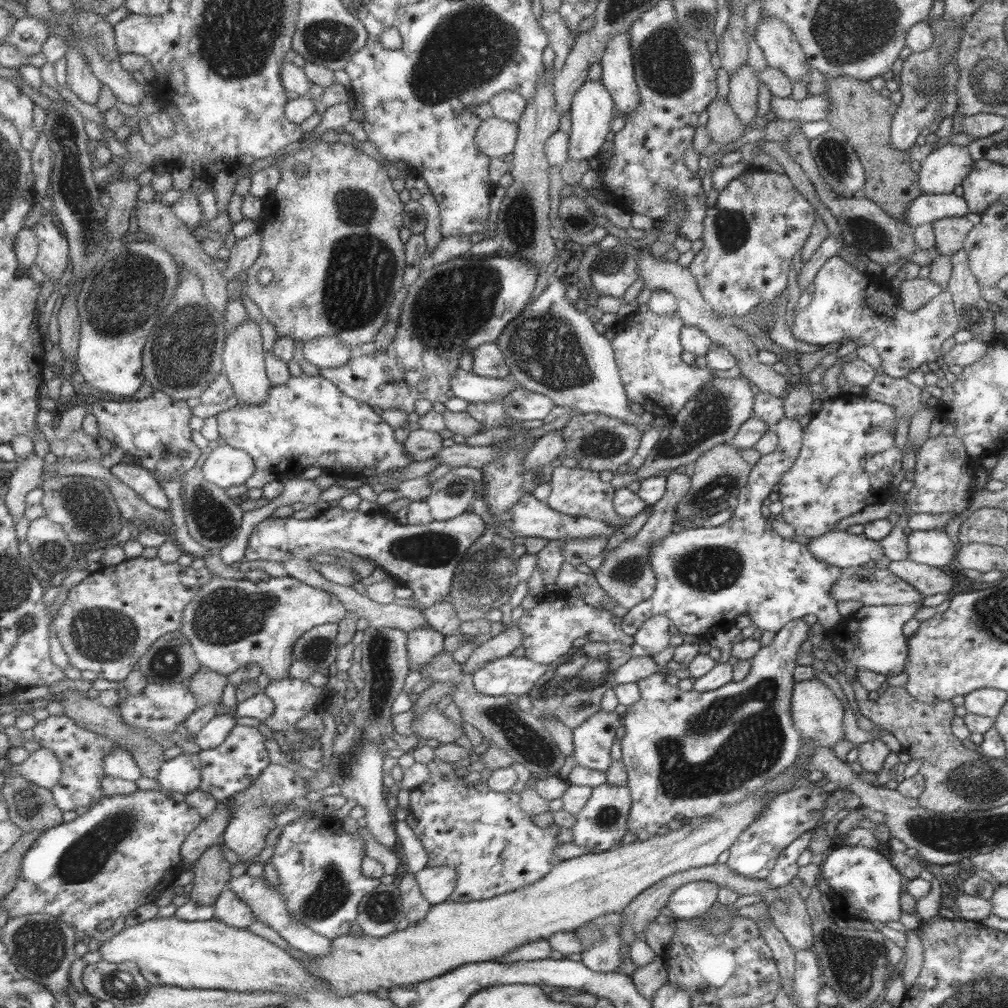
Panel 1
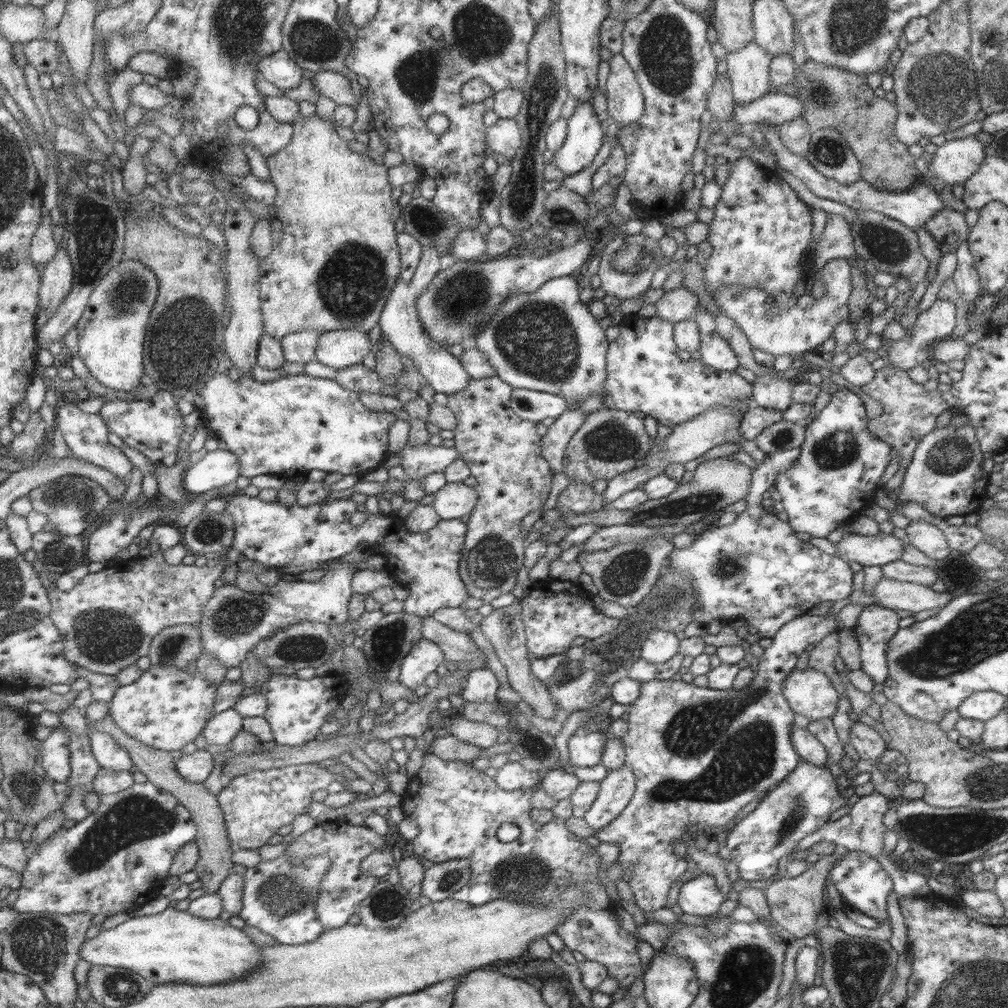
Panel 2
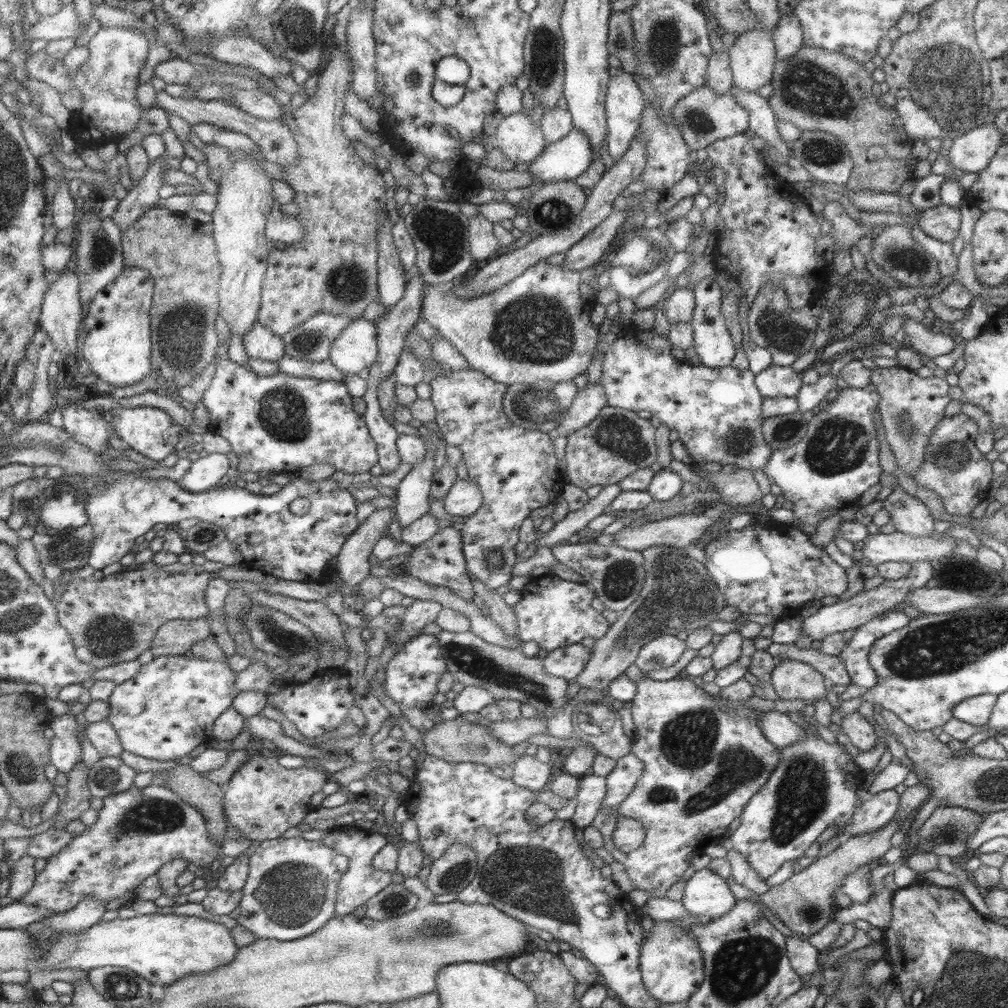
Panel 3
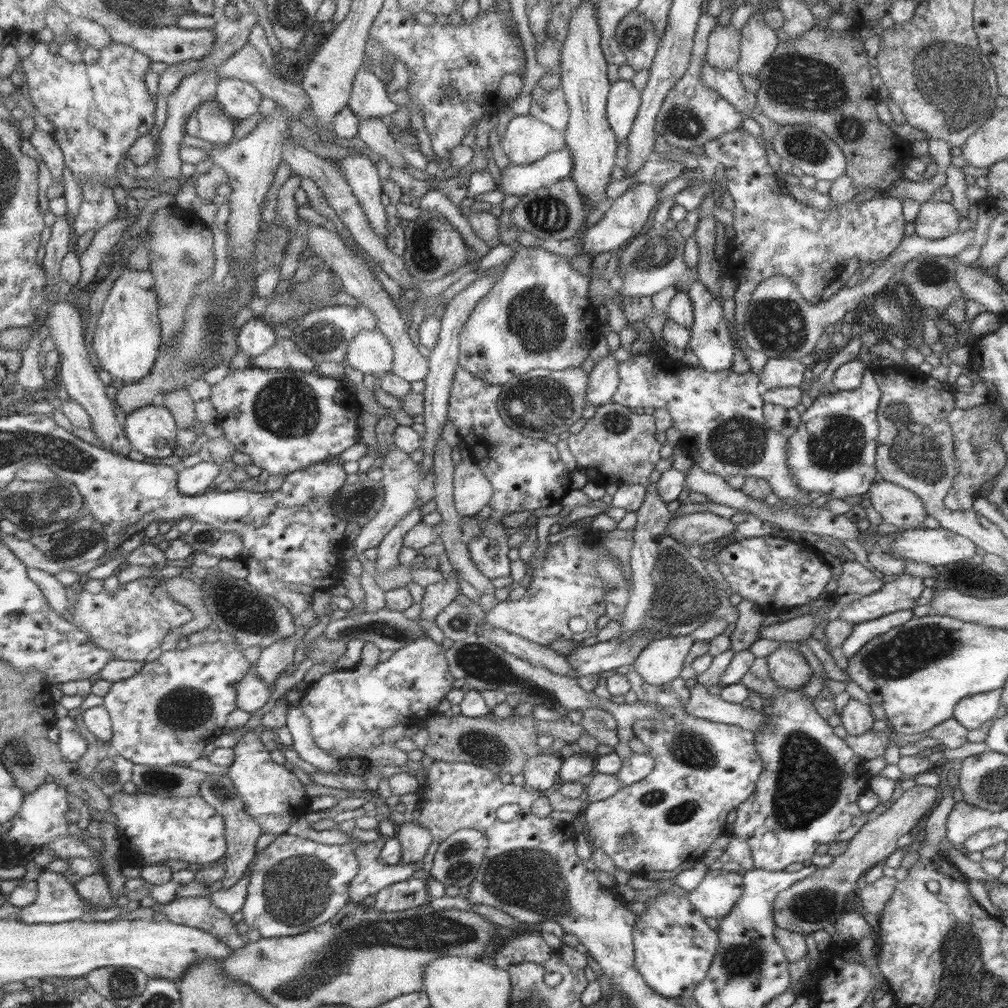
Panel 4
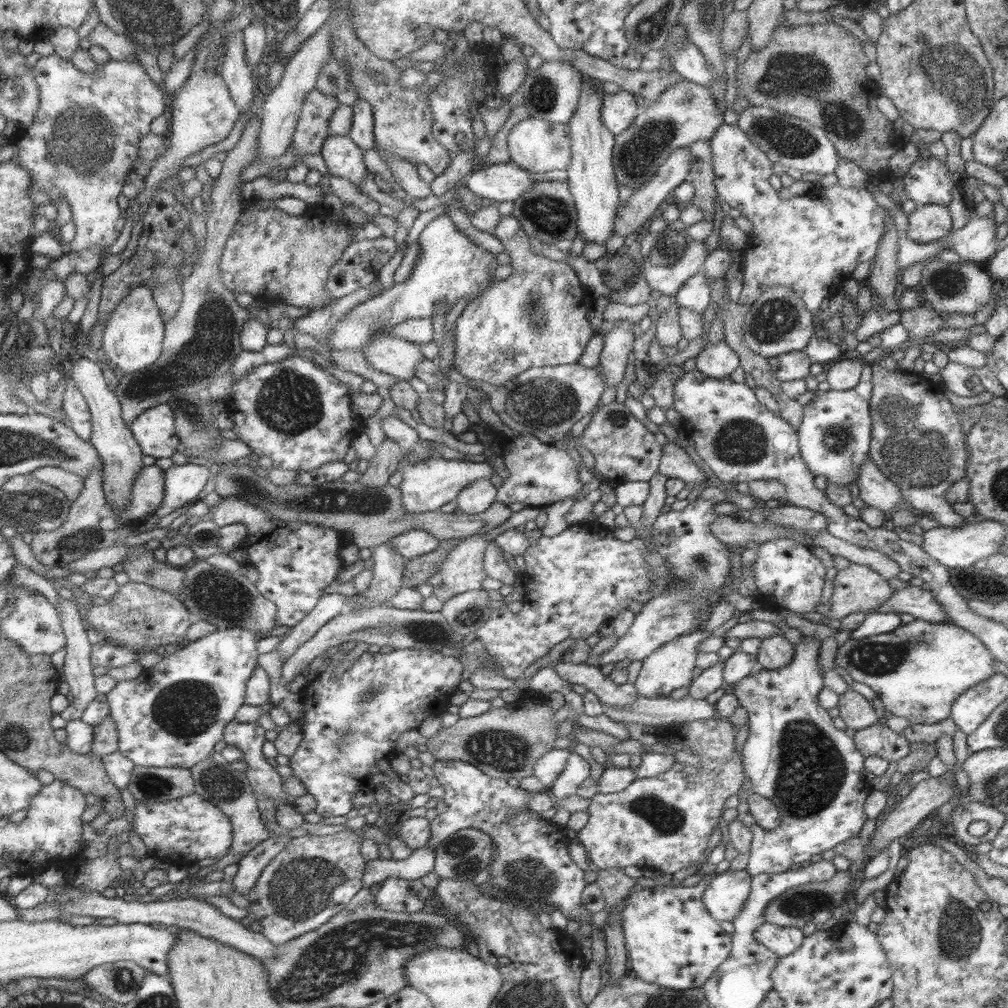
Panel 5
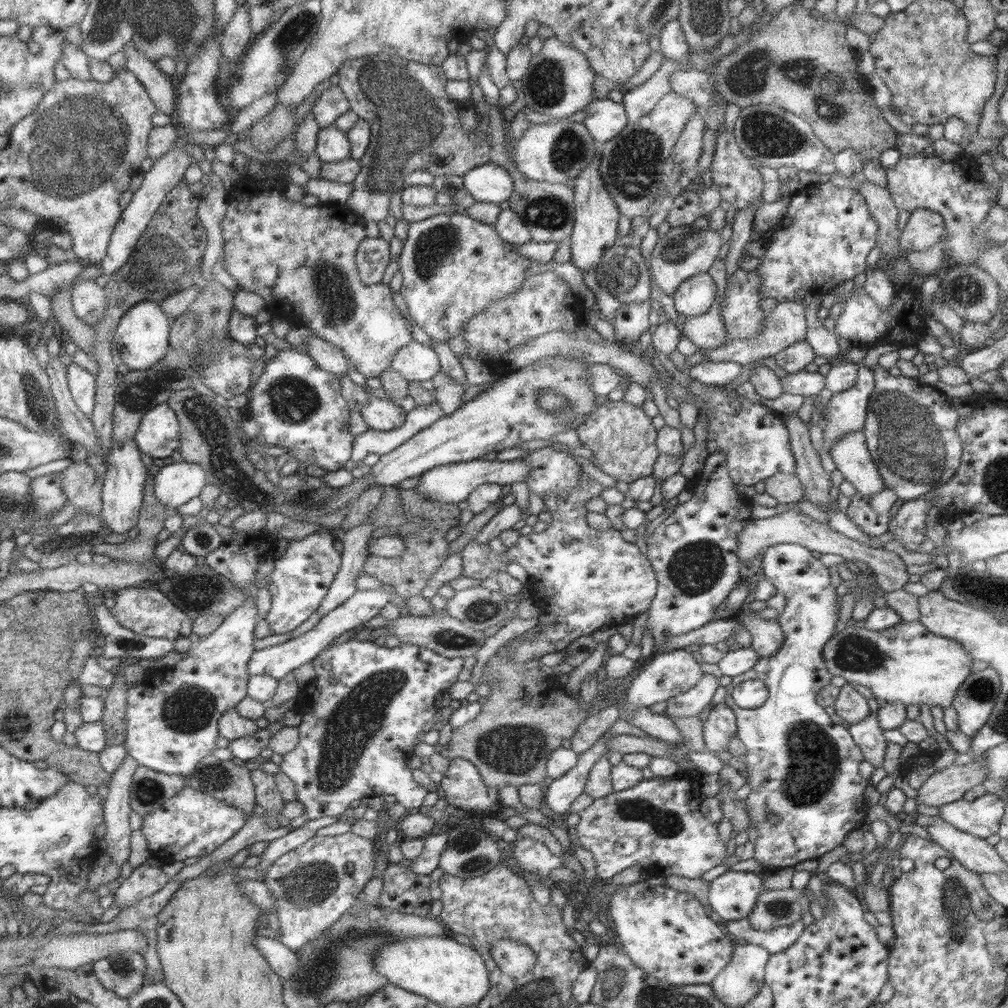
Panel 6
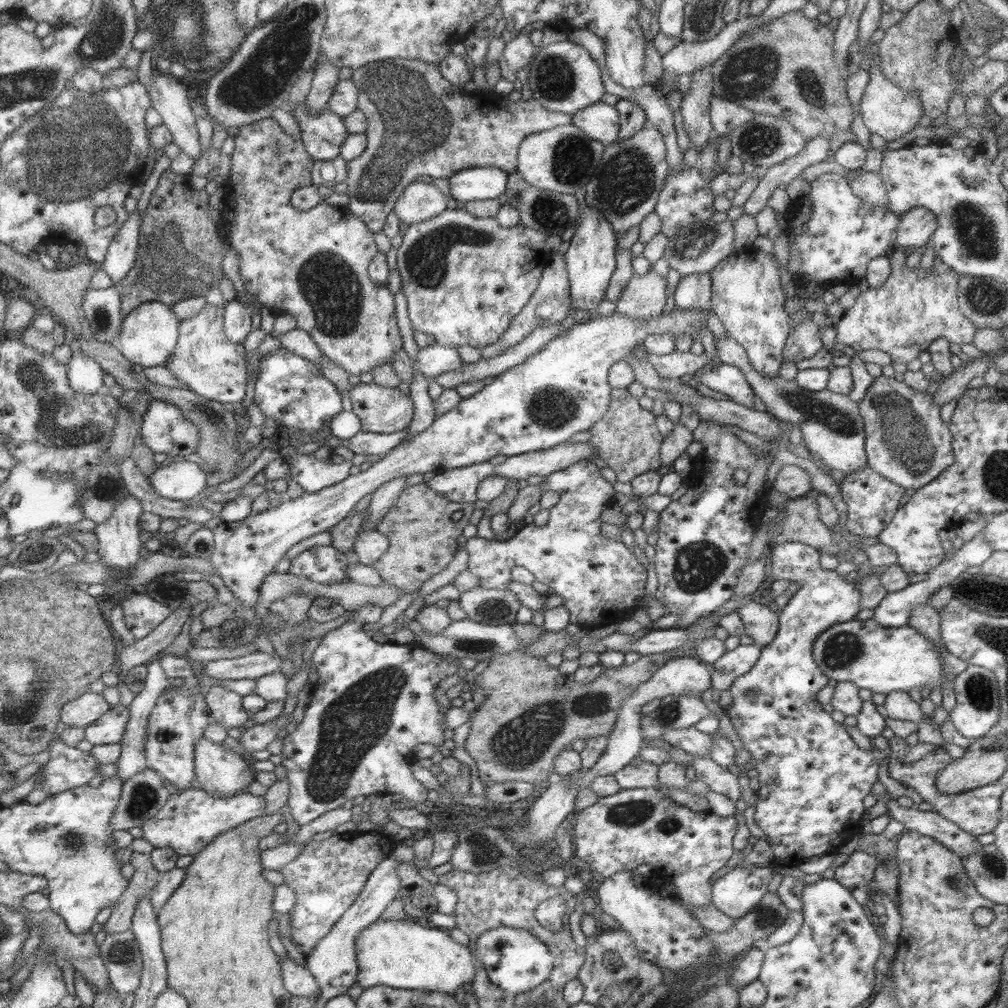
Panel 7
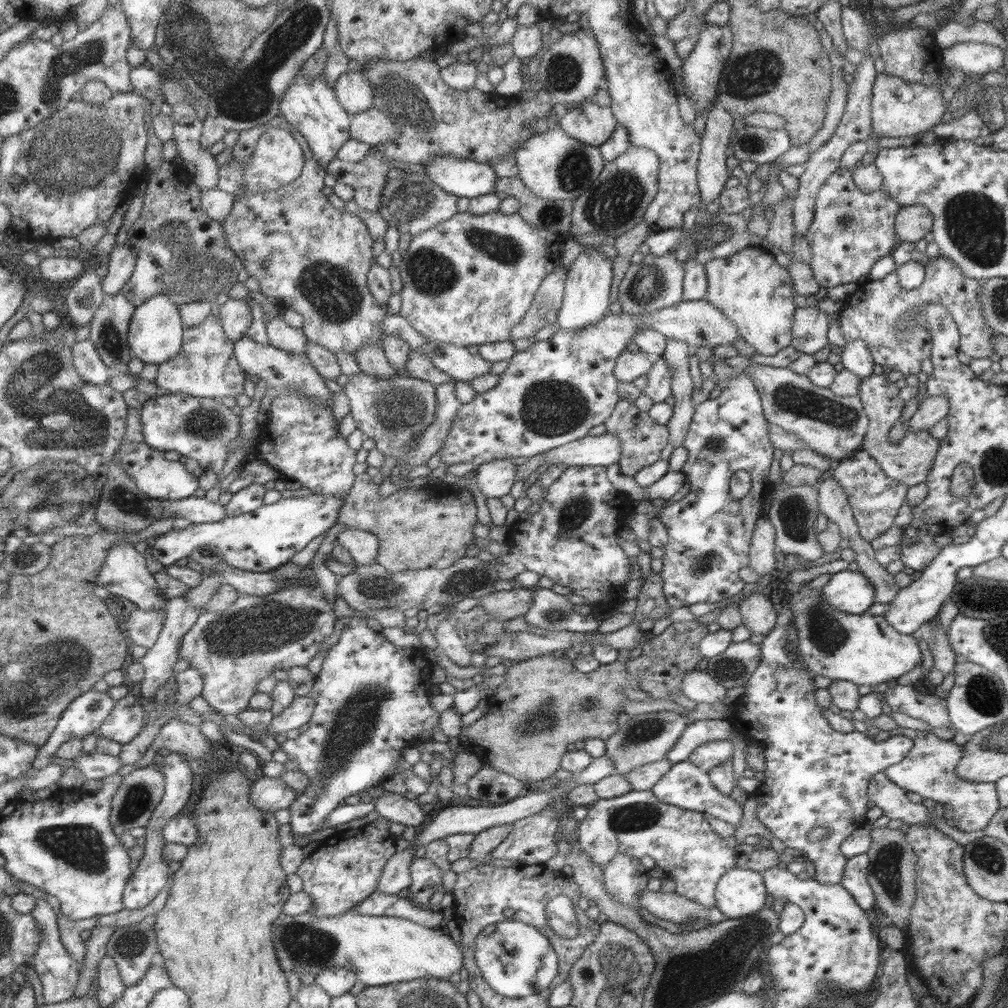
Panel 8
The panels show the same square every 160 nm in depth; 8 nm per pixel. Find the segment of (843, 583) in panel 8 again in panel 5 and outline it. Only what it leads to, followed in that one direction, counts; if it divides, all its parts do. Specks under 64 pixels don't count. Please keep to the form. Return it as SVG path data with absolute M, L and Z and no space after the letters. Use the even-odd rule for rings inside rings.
M784 536L761 543L752 568L758 594L771 595L779 608L797 614L814 612L815 606L820 604L819 595L825 582L823 579L825 566L811 554L810 550L810 547ZM802 634L801 640L794 644L794 653L788 665L773 670L756 667L745 678L731 685L731 694L747 711L747 740L740 751L745 780L735 808L737 820L752 834L748 863L744 868L751 877L783 872L791 864L799 864L814 854L831 850L840 842L857 836L867 819L863 804L872 788L861 779L864 758L847 733L835 728L831 716L818 701L818 692L824 687L823 675L817 665L819 644L817 635L808 637ZM747 793L769 799L777 808L779 825L774 830L763 830L755 823L745 802Z

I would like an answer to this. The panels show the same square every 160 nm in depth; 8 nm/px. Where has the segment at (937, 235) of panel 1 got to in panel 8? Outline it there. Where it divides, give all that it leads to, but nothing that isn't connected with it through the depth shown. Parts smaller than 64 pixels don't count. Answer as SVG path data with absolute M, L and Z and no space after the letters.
M923 205L900 207L896 212L894 232L898 242L917 242L932 228L932 214Z

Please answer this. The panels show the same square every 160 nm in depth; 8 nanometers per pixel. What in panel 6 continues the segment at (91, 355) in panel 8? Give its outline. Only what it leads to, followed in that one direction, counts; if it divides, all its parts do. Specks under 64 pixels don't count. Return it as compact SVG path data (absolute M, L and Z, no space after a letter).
M70 363L66 366L66 379L76 408L89 419L94 408L94 375L76 363Z

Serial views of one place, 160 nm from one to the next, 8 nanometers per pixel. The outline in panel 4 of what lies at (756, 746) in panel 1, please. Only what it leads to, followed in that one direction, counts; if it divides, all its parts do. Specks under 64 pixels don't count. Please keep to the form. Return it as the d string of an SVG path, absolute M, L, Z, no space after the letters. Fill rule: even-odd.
M900 574L893 581L884 582L879 590L851 602L839 613L837 619L855 624L895 610L912 610L924 587L921 584L922 579L920 576ZM633 668L626 673L630 689L642 703L655 705L660 714L653 720L636 720L632 725L634 736L648 748L653 758L653 770L645 778L623 786L610 798L591 802L583 808L582 830L588 843L600 848L617 868L644 877L648 872L669 872L685 861L700 860L703 851L717 836L725 832L725 820L729 811L755 793L755 782L763 765L755 753L754 733L737 725L718 723L689 716L683 709L690 691L674 678L664 686L647 684ZM623 834L632 834L628 845L622 843Z

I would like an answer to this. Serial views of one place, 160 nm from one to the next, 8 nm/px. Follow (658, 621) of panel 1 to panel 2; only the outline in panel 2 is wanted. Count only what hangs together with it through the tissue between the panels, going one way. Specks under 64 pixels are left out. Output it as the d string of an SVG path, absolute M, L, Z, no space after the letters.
M652 628L643 639L640 658L645 662L663 664L678 653L680 640L672 632Z

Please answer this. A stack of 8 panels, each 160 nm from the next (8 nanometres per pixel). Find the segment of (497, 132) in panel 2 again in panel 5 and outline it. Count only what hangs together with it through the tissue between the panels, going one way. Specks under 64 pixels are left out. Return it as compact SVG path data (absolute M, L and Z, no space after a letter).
M531 118L515 123L506 136L510 161L528 172L566 170L571 160L570 138L566 123L552 123L541 118Z

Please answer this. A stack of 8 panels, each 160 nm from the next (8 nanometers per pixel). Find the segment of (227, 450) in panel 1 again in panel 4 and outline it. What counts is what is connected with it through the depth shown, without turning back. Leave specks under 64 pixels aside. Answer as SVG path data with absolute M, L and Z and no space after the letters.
M198 462L190 467L181 467L176 478L179 494L195 496L211 488L211 481L219 473L221 466L214 462Z

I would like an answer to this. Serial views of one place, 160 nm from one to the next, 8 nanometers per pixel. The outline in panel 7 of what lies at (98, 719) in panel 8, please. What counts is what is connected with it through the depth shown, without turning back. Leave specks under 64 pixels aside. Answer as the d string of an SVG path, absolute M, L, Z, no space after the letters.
M88 690L63 705L62 722L64 726L85 729L109 709L101 693Z

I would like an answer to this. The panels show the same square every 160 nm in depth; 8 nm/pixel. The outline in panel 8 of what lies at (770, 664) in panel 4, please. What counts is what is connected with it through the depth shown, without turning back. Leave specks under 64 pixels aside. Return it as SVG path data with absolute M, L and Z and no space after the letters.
M751 593L744 596L737 604L742 623L752 634L767 634L775 624L778 607L773 606L767 596L759 593Z

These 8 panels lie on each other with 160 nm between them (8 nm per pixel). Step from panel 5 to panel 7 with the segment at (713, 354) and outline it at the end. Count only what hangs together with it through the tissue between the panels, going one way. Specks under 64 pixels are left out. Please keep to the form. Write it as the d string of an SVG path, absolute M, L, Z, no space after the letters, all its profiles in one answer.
M719 363L711 371L700 375L699 383L721 392L730 402L753 409L753 390L741 371L734 366Z

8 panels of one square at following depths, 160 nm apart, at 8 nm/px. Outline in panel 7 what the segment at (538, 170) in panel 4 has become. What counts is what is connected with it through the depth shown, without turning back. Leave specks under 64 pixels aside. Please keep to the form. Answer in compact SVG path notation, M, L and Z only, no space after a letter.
M495 166L471 167L452 172L446 179L449 194L462 204L497 199L505 190L508 173Z

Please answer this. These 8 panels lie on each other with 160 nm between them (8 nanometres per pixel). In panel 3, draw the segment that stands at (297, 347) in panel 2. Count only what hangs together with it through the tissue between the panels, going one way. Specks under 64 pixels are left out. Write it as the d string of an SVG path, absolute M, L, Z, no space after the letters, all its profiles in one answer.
M315 314L283 334L284 354L302 361L327 360L331 343L351 322L351 318L343 314Z

